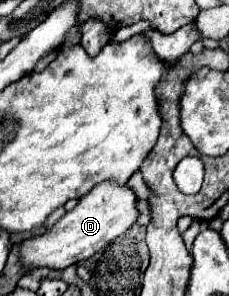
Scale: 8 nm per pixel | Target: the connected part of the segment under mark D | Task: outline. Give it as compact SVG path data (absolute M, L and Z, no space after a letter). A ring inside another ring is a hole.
M105 180L97 184L87 196L83 196L75 206L75 210L67 212L57 222L57 226L47 230L43 236L25 240L21 244L21 262L27 270L35 270L43 266L63 270L99 252L105 244L109 244L119 234L129 230L137 222L137 218L139 218L139 208L137 208L135 190L127 182L121 184L121 182Z

